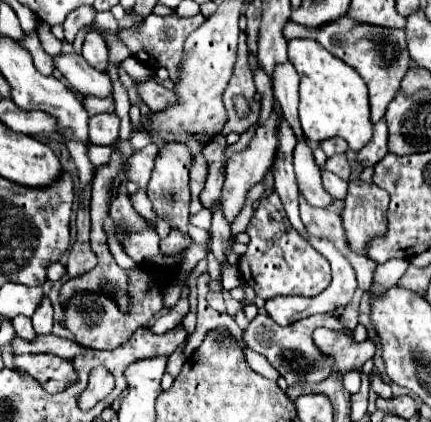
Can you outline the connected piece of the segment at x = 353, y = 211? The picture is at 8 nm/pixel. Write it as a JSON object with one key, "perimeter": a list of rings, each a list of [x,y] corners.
{"perimeter":[[[359,178],[351,180],[341,218],[347,240],[349,244],[353,244],[355,252],[365,254],[365,240],[369,240],[369,236],[377,236],[377,232],[385,232],[387,206],[387,190],[379,188],[373,182],[361,182]]]}

